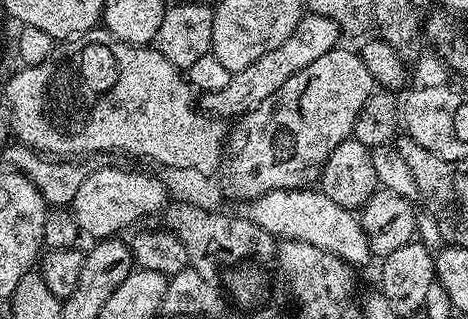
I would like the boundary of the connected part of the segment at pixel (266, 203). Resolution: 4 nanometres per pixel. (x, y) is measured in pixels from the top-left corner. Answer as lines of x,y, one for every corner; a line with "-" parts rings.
318,188
271,190
262,196
243,203
242,217
254,224
258,224
258,228
266,228
266,232
270,232
272,237
277,240
305,242
314,248
322,248
326,252
338,256
343,262
347,262
353,268
366,265
368,258
370,259
368,237
364,235
364,230
360,227
357,215
342,204
334,204
334,200
330,200
330,196
326,196

